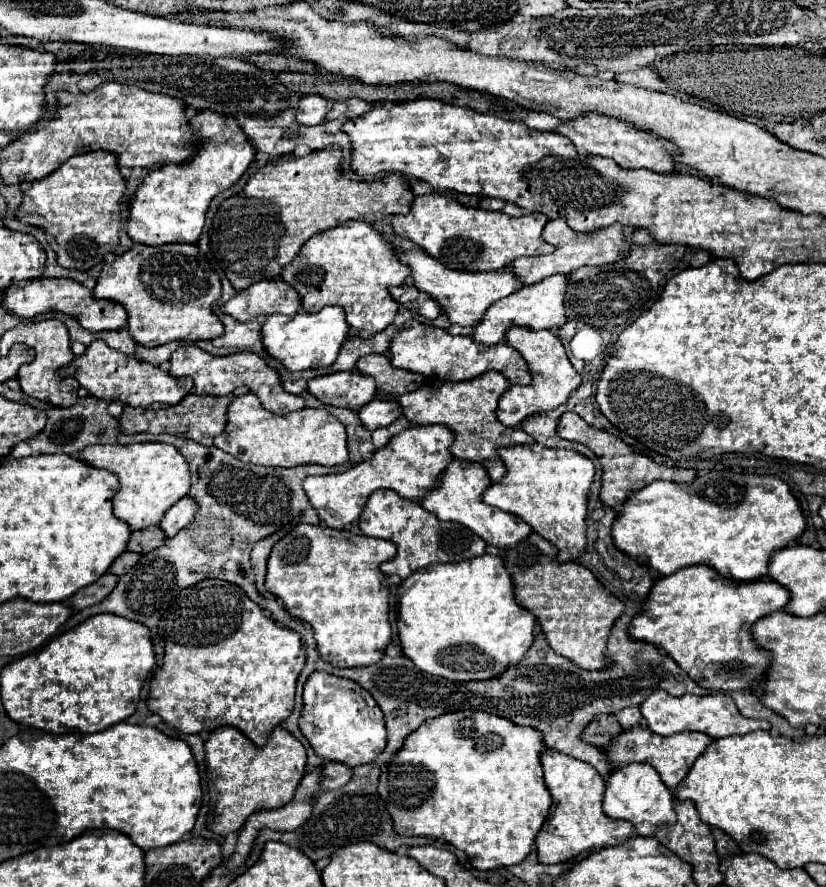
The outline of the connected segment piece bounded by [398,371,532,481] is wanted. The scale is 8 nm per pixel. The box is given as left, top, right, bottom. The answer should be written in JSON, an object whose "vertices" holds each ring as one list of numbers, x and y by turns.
{"vertices":[[490,371,490,373,484,373,470,381,458,381,458,383,434,379,434,381,426,383,424,387,420,387,418,391,400,395,398,403,402,405,402,413,410,423,446,425,454,433,454,443,450,445,450,455,454,455,458,459,482,463,488,471,488,477,492,481,500,481,506,473,506,467,498,455,498,449,510,447,510,445,520,445,520,443,532,443,532,437,526,435,524,431,506,427,496,419,496,403,508,387,510,387,510,381,504,375,500,375,498,371]]}

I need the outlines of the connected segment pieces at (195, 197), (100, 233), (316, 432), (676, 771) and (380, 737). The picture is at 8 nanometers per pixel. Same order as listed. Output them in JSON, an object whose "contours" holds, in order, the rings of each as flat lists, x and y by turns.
{"contours":[[[200,111,192,117,190,125,199,134,198,144,204,144,196,157,152,169,130,199,126,233,136,243,196,243,202,233,212,197,232,187,254,161,256,151,234,119,214,111]],[[92,151,68,159,50,177,34,181,24,193,14,217,46,231,46,241,58,255,58,265,68,269,92,269,104,263,106,253,118,247,120,199,126,191,116,157,108,151]],[[246,393,228,405,226,415,226,427,222,435,214,439,214,447,234,455,244,463,266,467,296,467,304,463,340,465,350,457,346,445,346,429,326,409,300,409,280,417,262,409,256,395]],[[636,725,636,727,624,729,620,735,616,735,602,751,606,755,606,761,612,765,630,765,630,763,652,765,658,771,664,785,668,789,674,789,686,777,686,773,690,771,694,761,700,757,700,753,710,743,712,743,712,739,706,733,698,733,698,731,684,731,684,733,676,733,670,737,662,737,662,735,654,735,646,725]],[[314,671,308,677,304,685,304,707,298,727,320,759,338,761,348,767,360,767,374,761,386,747,382,711,372,695,358,683,330,675,326,671]]]}

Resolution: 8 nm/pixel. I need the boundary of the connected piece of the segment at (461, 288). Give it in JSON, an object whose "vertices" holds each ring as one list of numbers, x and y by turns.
{"vertices":[[390,243,390,249,398,257,398,261,402,261,404,265,410,267,414,287,428,293,442,307,442,311,448,315,450,323,456,323,462,327,474,327,492,303,496,303,502,297,508,297,510,293,514,293,518,289,518,279,514,277,514,273,510,269,488,271,488,273,486,271,482,271,482,273,454,271,454,269,444,267,436,259,430,259,430,255,426,255,422,249,404,251,402,247,392,245,392,243]]}

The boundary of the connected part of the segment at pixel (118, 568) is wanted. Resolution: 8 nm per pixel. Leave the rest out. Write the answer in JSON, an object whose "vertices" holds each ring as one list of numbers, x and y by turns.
{"vertices":[[124,551,112,565,110,565,110,573,112,575,124,575,130,567,134,567,134,563,138,563,138,559,140,559,140,555,138,553,130,553,130,551]]}

